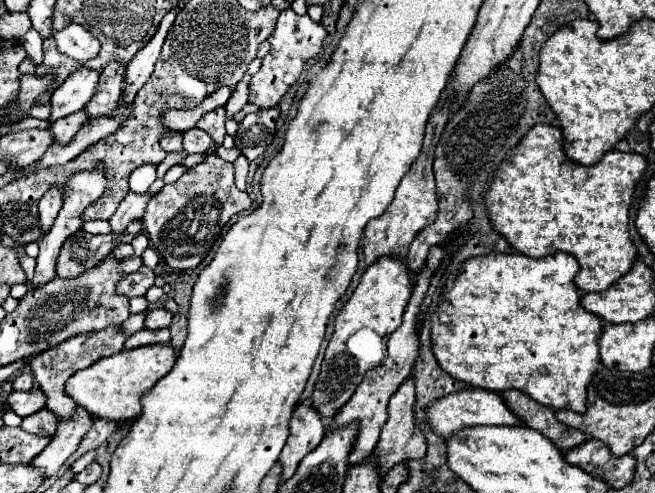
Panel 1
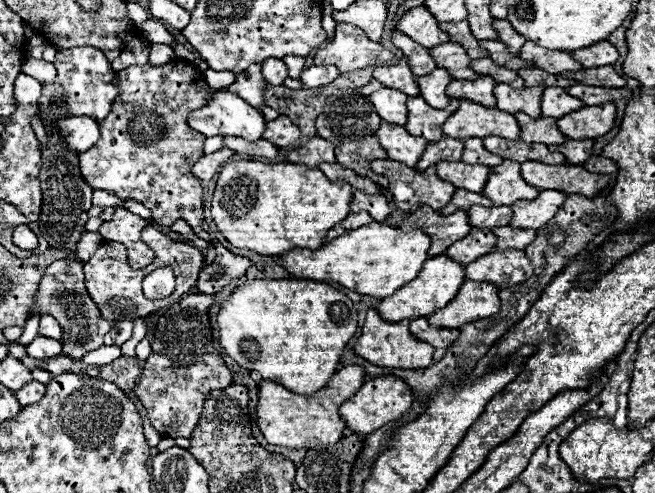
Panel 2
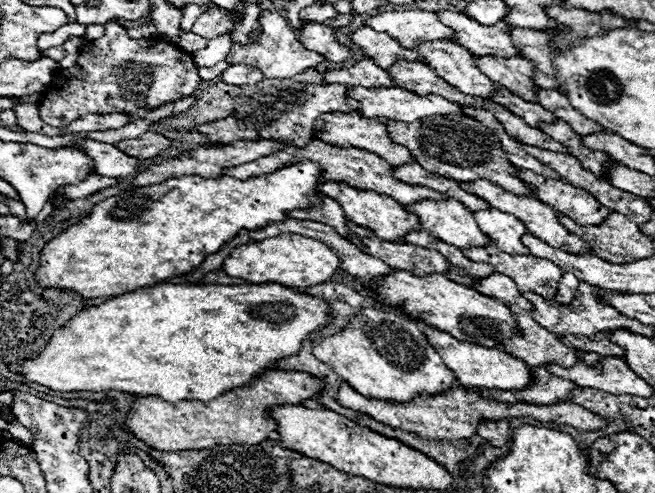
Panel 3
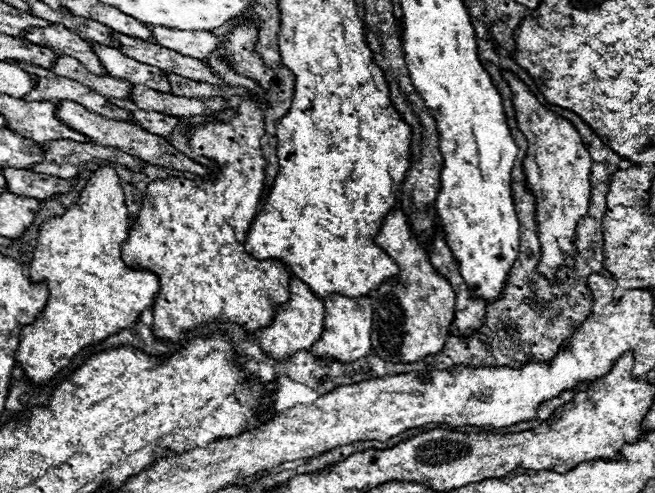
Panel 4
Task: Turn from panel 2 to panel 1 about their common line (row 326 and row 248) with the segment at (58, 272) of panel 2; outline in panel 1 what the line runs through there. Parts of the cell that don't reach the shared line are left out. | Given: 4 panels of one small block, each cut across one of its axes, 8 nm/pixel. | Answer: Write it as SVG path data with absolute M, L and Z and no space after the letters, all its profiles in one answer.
M78 230L64 242L60 250L56 262L56 274L60 278L76 278L84 274L88 268L100 264L118 242L128 242L128 240L124 234L94 236L94 234L86 234L84 230Z

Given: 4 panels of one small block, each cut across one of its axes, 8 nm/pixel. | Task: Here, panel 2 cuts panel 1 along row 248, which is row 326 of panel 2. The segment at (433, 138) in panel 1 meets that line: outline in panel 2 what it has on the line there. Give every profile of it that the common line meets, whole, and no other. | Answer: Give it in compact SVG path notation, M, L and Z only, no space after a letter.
M374 308L368 310L366 322L362 326L362 336L358 338L354 352L368 360L374 366L386 366L386 368L404 368L404 370L416 370L416 368L428 368L432 364L432 352L434 348L426 342L416 340L408 332L408 320L404 322L386 322L378 316Z

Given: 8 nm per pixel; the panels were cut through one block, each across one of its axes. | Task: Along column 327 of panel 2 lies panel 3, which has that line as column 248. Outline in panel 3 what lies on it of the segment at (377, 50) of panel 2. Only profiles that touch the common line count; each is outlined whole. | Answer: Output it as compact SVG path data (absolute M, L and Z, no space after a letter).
M264 12L260 16L260 36L258 36L258 40L252 42L252 44L248 44L248 46L234 44L230 48L226 60L230 64L248 64L252 68L258 68L258 70L262 70L262 74L266 78L292 78L292 76L304 72L304 70L314 68L316 64L320 64L324 60L324 56L320 56L318 52L312 52L312 50L304 48L294 38L292 26L278 12Z

